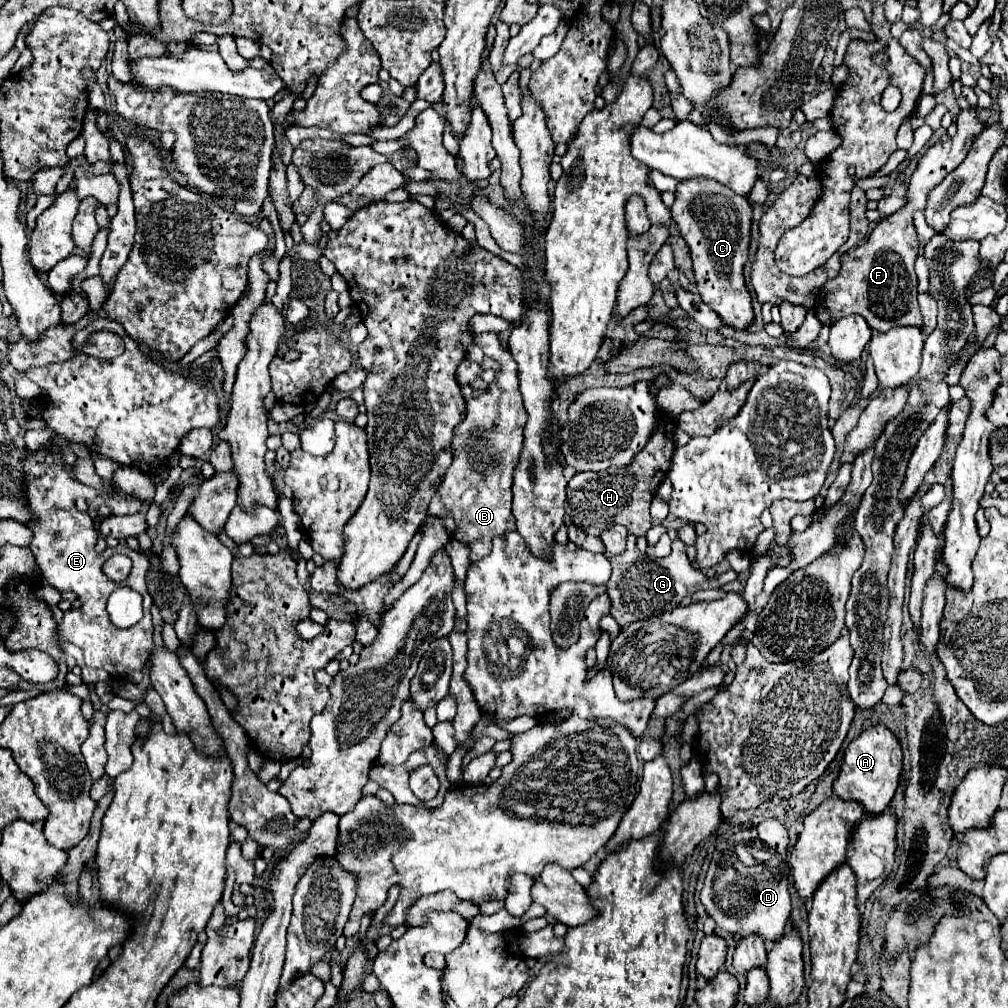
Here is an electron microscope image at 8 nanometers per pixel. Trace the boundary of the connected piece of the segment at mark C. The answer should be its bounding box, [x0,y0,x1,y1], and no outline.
[671,178,753,330]

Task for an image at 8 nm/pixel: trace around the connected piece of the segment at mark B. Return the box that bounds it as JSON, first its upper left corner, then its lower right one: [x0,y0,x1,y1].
[429,332,527,562]

